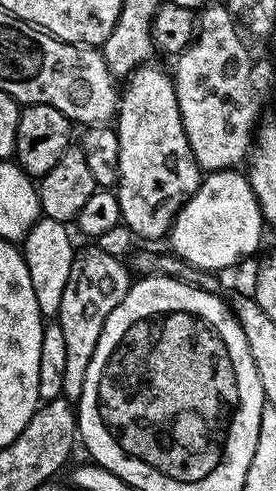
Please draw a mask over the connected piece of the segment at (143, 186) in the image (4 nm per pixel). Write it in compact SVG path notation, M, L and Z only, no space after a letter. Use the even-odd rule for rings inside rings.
M150 61L136 67L124 83L115 116L119 137L115 194L121 223L129 226L141 239L164 240L177 212L199 189L203 172L191 153L183 129L172 74L166 68L164 71L157 61Z

